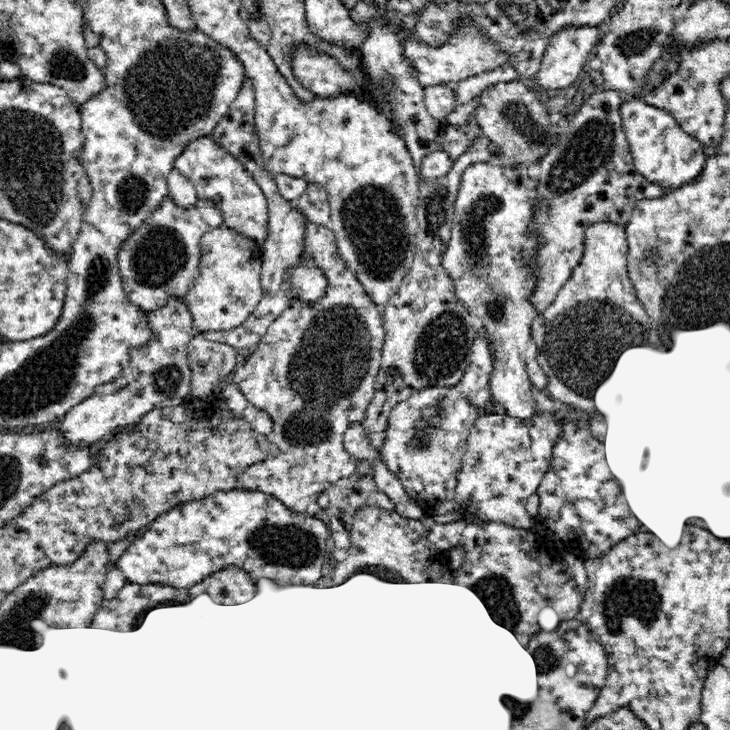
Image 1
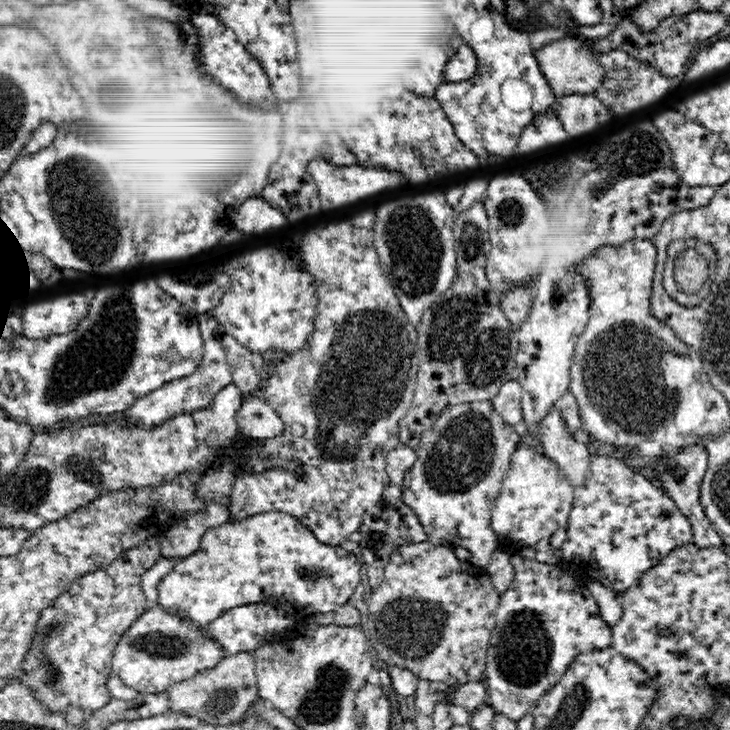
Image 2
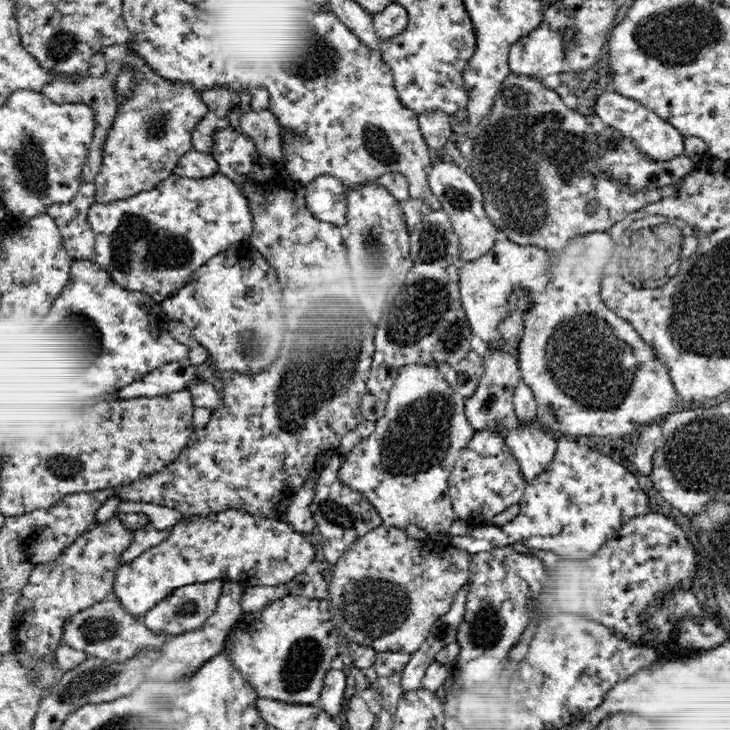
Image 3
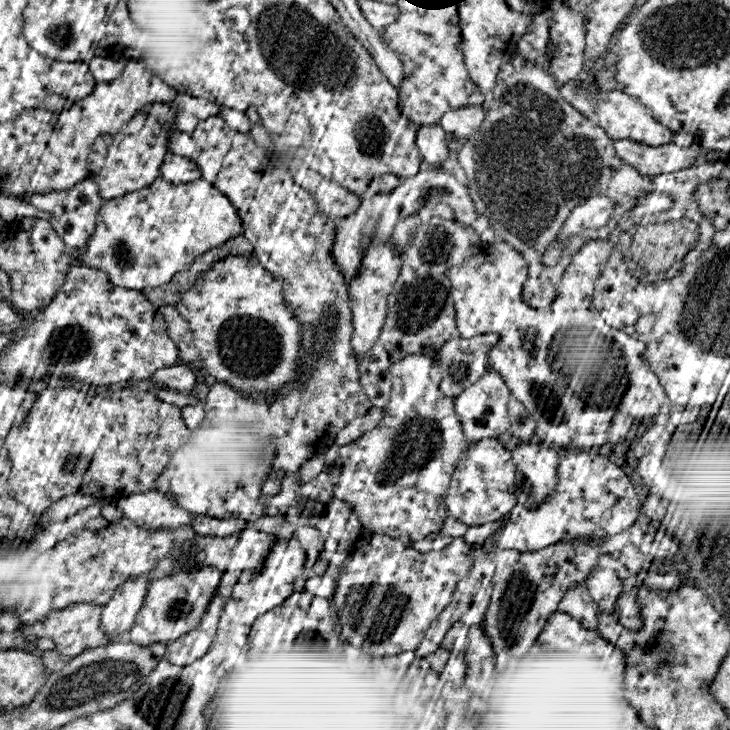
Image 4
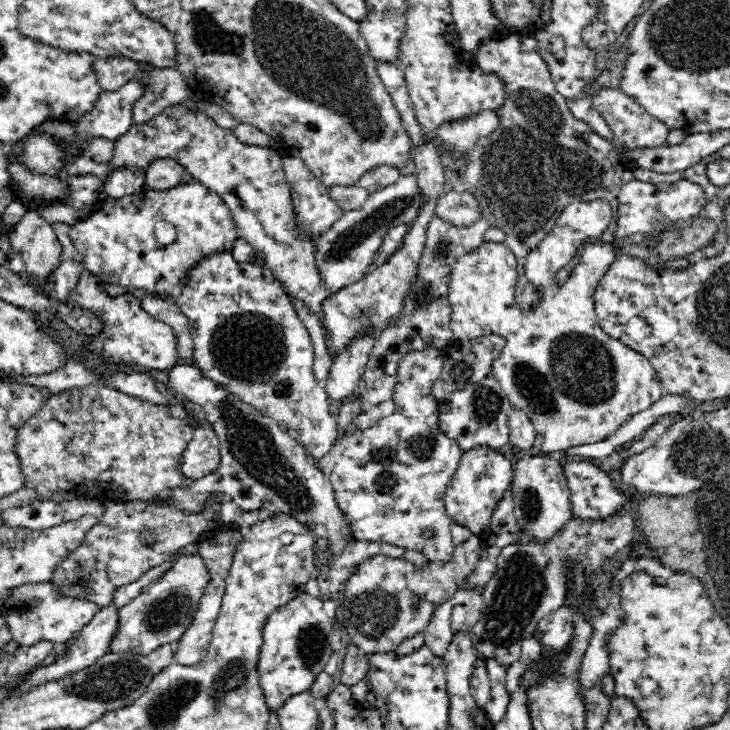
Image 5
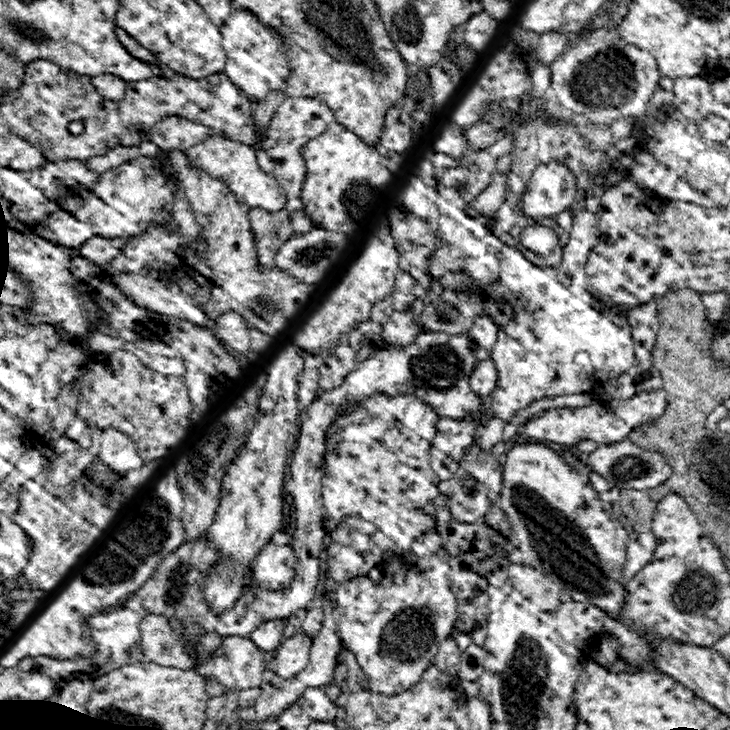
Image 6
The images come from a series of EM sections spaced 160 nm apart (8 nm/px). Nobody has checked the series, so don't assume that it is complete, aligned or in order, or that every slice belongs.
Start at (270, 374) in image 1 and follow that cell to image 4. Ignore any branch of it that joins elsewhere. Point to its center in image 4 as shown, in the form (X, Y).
(291, 237)

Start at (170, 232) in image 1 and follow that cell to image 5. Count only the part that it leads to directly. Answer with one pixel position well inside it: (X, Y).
(119, 245)

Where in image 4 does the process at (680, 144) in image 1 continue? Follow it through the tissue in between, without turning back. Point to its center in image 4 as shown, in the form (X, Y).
(623, 117)

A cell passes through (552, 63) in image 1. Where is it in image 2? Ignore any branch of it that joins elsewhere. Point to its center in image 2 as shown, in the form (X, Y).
(635, 91)

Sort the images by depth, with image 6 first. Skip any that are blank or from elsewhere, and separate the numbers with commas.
6, 5, 4, 3, 2, 1

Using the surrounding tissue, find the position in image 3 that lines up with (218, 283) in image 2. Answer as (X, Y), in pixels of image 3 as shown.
(181, 282)

